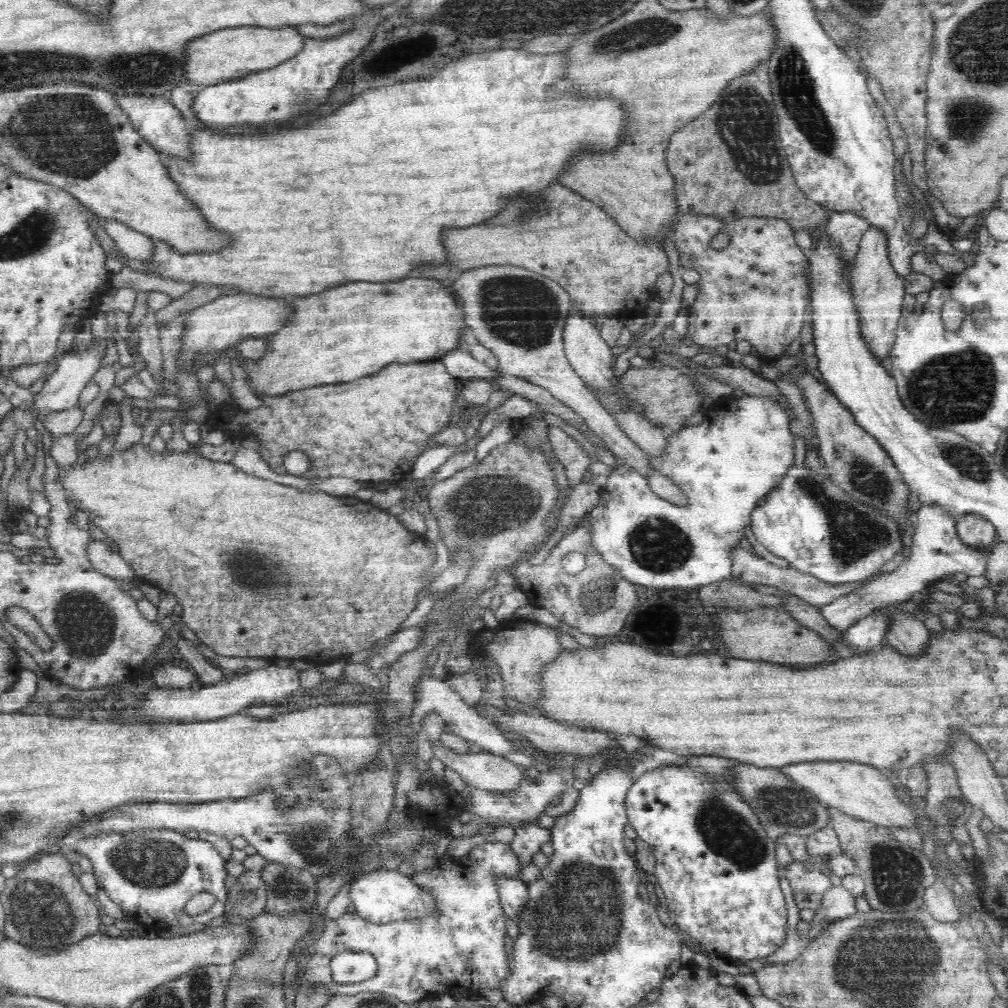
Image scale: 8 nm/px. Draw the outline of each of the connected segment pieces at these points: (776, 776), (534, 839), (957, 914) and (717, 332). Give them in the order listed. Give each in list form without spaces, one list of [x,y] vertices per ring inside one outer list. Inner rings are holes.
[[[738,763],[738,766],[734,768],[736,795],[741,796],[751,806],[753,814],[761,823],[768,838],[776,842],[780,836],[785,835],[808,836],[814,830],[828,826],[829,813],[827,808],[818,803],[808,789],[798,786],[778,768],[760,768],[745,763]]]
[[[523,824],[515,828],[515,837],[510,844],[522,865],[530,865],[532,856],[540,852],[540,846],[552,840],[552,831],[538,825]]]
[[[936,881],[924,890],[922,907],[938,922],[958,922],[964,914],[956,905],[956,896],[950,885]]]
[[[684,214],[676,222],[674,239],[680,251],[683,266],[693,268],[700,274],[700,295],[695,304],[689,308],[688,328],[684,336],[686,343],[700,346],[726,346],[730,342],[738,343],[748,340],[758,356],[782,357],[785,350],[800,336],[804,321],[808,320],[808,309],[811,296],[811,280],[808,278],[806,251],[798,247],[794,240],[794,229],[785,220],[775,218],[757,218],[741,216],[740,218],[716,218]],[[719,232],[730,235],[730,242],[724,248],[714,248],[712,239]]]

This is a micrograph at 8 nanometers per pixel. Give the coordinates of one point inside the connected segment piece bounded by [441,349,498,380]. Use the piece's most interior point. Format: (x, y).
(462, 366)

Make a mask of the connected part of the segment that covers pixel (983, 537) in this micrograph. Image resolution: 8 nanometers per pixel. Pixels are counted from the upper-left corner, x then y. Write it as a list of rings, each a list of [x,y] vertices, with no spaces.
[[[976,513],[958,516],[956,528],[962,541],[979,549],[994,544],[994,536],[997,533],[995,526],[988,519]]]

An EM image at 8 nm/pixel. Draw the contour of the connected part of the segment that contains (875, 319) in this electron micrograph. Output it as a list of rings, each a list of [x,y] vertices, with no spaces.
[[[870,227],[860,240],[856,263],[851,270],[849,288],[852,303],[859,318],[859,334],[868,344],[867,350],[880,363],[887,363],[888,356],[897,338],[897,328],[903,309],[903,298],[906,294],[916,295],[930,292],[936,283],[925,274],[911,272],[905,279],[901,278],[892,267],[888,256],[887,238],[881,228]]]

